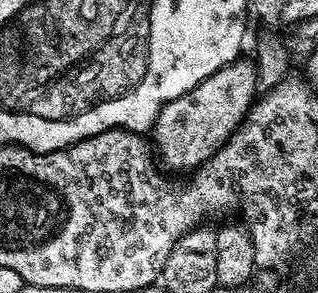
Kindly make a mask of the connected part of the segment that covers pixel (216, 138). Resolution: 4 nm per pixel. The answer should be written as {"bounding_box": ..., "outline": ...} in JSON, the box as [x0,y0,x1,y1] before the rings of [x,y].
{"bounding_box":[151,62,258,173],"outline":[[[234,62],[220,68],[213,76],[199,82],[199,86],[192,88],[187,95],[164,104],[151,129],[152,143],[162,165],[165,163],[177,172],[192,173],[207,163],[242,124],[255,103],[258,90],[254,65],[241,63]]]}

